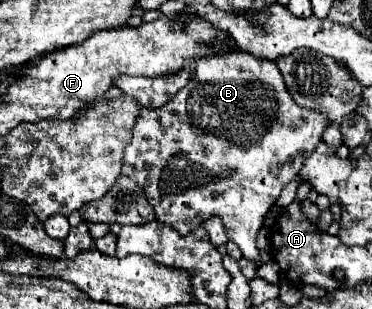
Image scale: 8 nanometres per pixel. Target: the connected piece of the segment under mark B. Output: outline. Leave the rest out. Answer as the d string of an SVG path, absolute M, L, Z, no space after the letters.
M234 51L234 55L210 55L210 59L200 59L196 63L192 79L188 81L186 87L182 87L182 91L178 91L178 95L174 95L174 99L170 99L160 109L140 109L140 115L138 115L138 119L134 123L134 129L132 129L132 133L134 133L132 141L130 141L130 145L126 147L126 153L124 153L122 173L128 175L132 181L136 181L144 189L150 205L156 211L156 219L166 223L166 225L170 225L170 227L174 227L180 235L190 233L192 229L202 225L206 219L216 215L216 217L222 219L222 223L226 227L226 233L228 233L228 239L234 241L240 247L240 251L246 255L246 259L258 259L256 233L262 227L264 217L268 215L268 211L272 209L276 199L280 197L282 187L286 183L290 183L298 175L298 171L302 169L304 161L312 155L316 145L322 141L322 133L324 133L326 127L328 127L328 121L326 121L326 117L322 113L308 111L308 109L298 107L294 103L294 99L286 91L284 79L282 79L282 75L280 75L280 71L278 71L274 61L258 59L258 57L254 57L250 53L244 53L244 51Z

